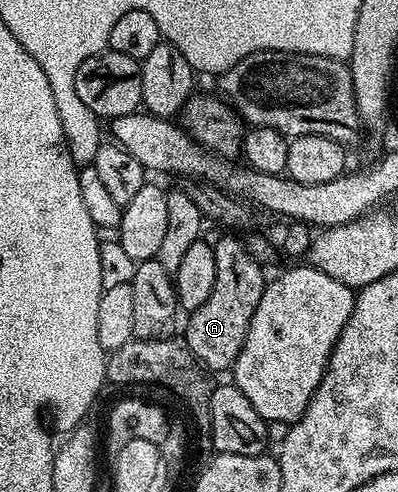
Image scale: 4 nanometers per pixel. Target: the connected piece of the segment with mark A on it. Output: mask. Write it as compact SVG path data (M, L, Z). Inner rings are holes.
M225 234L215 240L215 286L211 289L211 298L203 306L188 313L189 325L185 328L184 343L198 364L210 373L232 369L235 358L247 338L251 326L251 314L259 306L259 298L267 283L267 276L261 273L262 261L250 254L248 247L236 240L236 235Z

